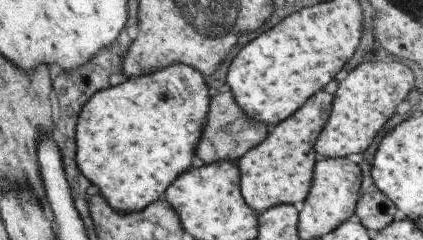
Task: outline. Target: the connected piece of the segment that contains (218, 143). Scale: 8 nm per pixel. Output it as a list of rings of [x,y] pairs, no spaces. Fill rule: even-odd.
[[[230,91],[222,92],[211,97],[204,131],[195,151],[196,161],[204,164],[216,163],[221,160],[238,161],[246,152],[261,144],[271,129],[271,126],[263,124],[261,120],[253,120],[251,116],[247,116],[244,109],[235,102]]]

